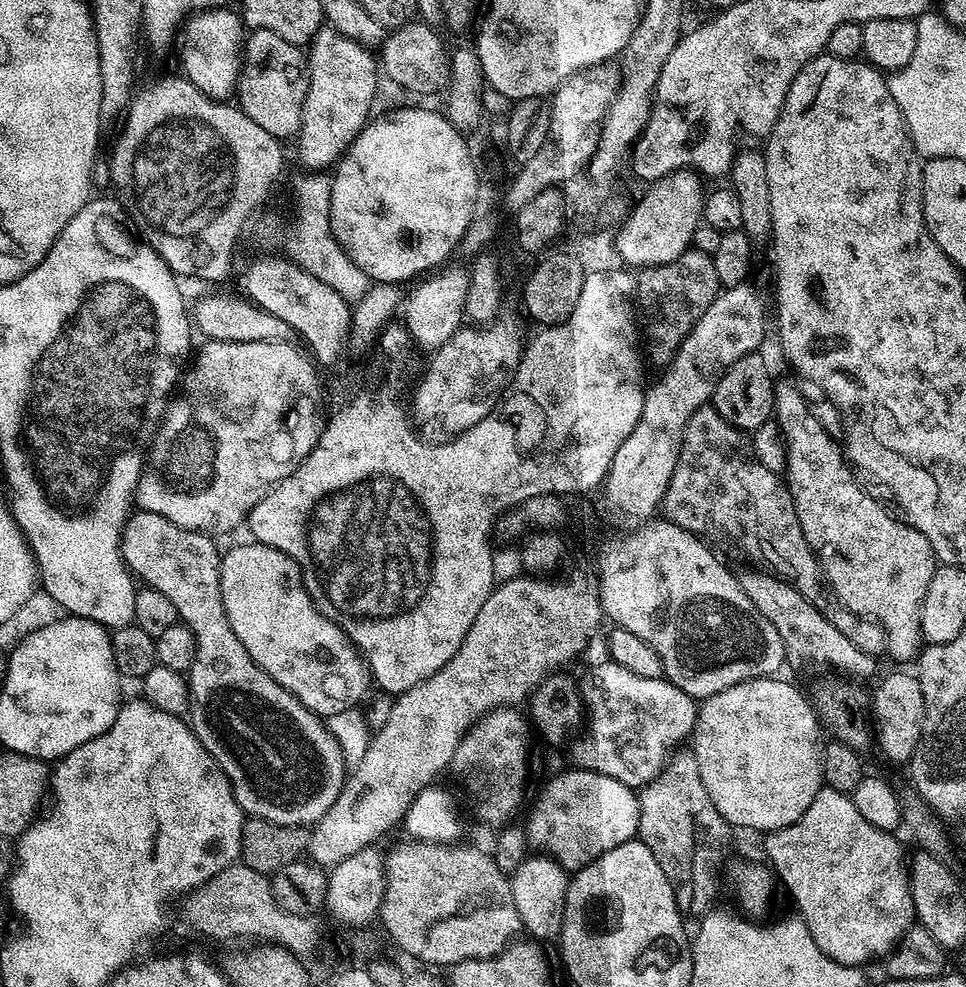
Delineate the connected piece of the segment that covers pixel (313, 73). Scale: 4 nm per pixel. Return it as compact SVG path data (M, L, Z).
M327 26L321 27L319 34L312 39L307 58L308 89L306 90L306 102L302 106L302 126L298 133L300 160L308 167L308 170L328 170L348 151L356 135L363 130L364 125L373 115L372 103L376 100L378 60L369 49L361 47L353 40L338 34L338 30Z

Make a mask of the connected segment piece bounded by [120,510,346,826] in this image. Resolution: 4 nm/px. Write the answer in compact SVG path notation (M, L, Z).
M136 510L128 517L128 521L124 524L124 533L120 535L120 553L124 555L124 563L128 565L128 571L133 577L140 576L145 585L149 588L157 588L162 594L166 594L166 598L170 598L170 602L174 602L174 610L176 611L179 623L184 624L194 634L196 639L196 653L194 654L194 662L192 663L192 671L187 673L188 690L192 693L192 706L190 709L190 723L193 734L198 738L198 742L202 742L202 746L216 760L217 766L226 774L226 778L232 787L232 793L240 808L249 817L257 816L263 820L269 820L275 824L299 824L301 826L311 826L322 818L322 814L326 814L326 810L330 810L330 806L334 806L334 802L338 798L338 794L344 788L346 779L346 763L343 752L339 748L338 742L331 733L327 723L315 712L310 711L306 705L298 698L294 698L294 694L290 694L290 690L286 690L274 678L270 678L270 674L266 674L266 670L262 670L258 666L258 662L254 662L254 658L250 658L250 654L246 654L246 646L242 646L242 642L238 642L238 634L234 634L234 630L230 626L230 618L226 618L226 610L222 606L222 590L220 589L220 562L222 559L221 549L216 549L217 541L211 536L206 536L202 532L194 530L186 530L182 526L174 526L174 522L170 522L170 518L162 518L162 514L154 514L153 512L145 512Z

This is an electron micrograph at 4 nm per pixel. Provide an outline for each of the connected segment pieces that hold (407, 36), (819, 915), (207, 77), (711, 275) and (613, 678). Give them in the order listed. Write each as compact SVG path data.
M418 20L389 33L380 47L380 66L385 74L400 87L422 96L443 93L448 87L451 72L450 52L446 50L437 29Z
M822 786L810 802L806 814L785 828L779 828L763 837L764 852L775 879L784 883L786 891L796 903L799 919L810 930L818 950L839 964L865 966L871 960L879 961L900 943L916 920L912 891L908 885L909 865L905 845L893 833L870 826L858 810L854 810L851 795Z
M209 8L195 13L182 28L184 49L180 56L184 59L183 75L198 91L217 102L228 102L236 96L236 86L240 82L240 70L244 62L246 25L241 13L231 12L230 8Z
M699 250L683 252L672 262L643 269L636 276L634 304L642 321L642 348L647 359L649 356L656 364L670 365L680 344L690 334L698 318L706 314L721 290L711 255Z
M605 662L594 665L585 674L584 681L579 681L578 689L588 725L576 741L571 741L572 760L576 763L573 765L577 769L606 774L606 778L614 778L627 788L639 790L649 784L664 768L670 755L668 744L680 746L683 745L680 744L683 740L685 743L691 737L692 727L696 721L697 701L663 678L642 678L626 670L626 666Z

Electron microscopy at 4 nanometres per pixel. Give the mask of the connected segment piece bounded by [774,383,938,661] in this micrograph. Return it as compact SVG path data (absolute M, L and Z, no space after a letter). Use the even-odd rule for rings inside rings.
M777 383L775 390L774 419L788 445L786 483L793 496L794 510L797 511L802 534L819 560L829 587L855 616L874 620L882 626L889 657L915 661L922 651L920 615L924 609L926 590L930 590L930 578L938 567L930 542L926 542L923 534L911 524L900 518L895 520L887 512L889 509L866 491L864 485L856 479L837 437L835 440L820 425L819 418L808 409L803 394L794 385Z

